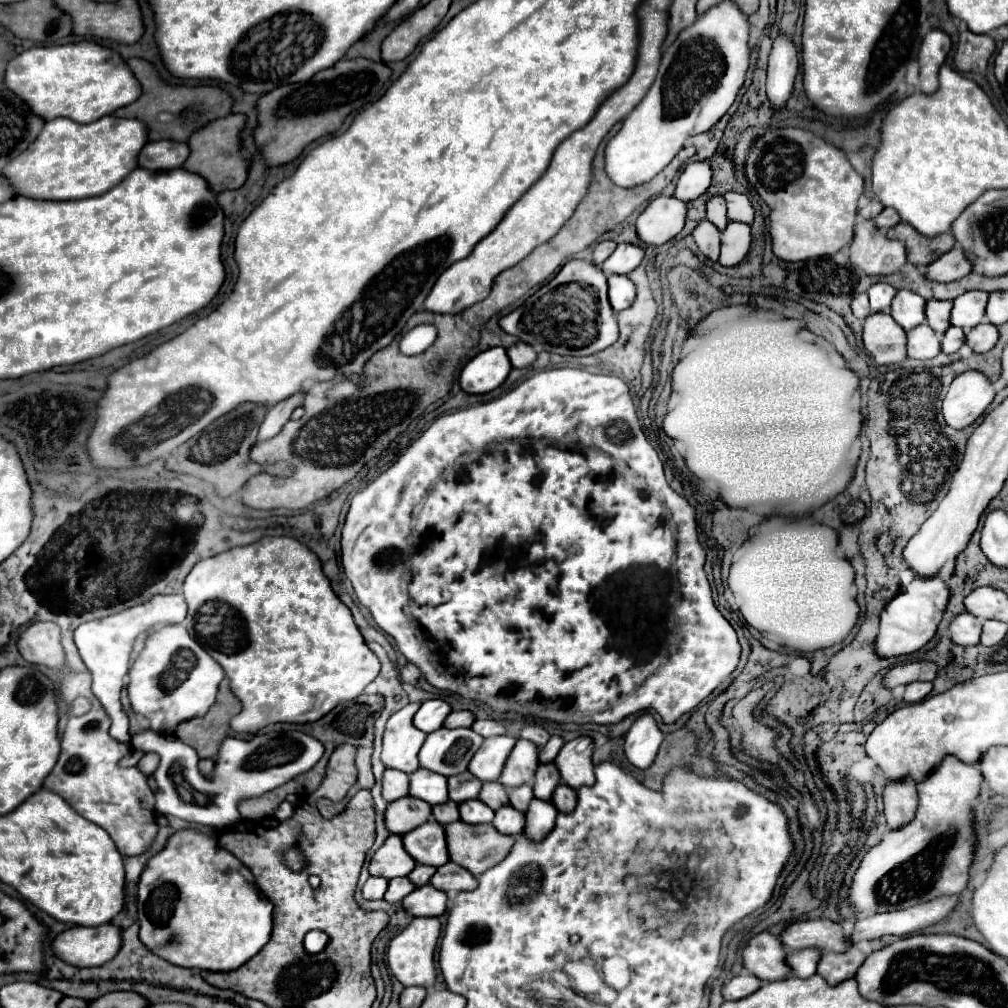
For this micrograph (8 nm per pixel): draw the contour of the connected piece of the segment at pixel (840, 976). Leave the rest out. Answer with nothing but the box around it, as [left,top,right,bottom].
[817,946,867,984]

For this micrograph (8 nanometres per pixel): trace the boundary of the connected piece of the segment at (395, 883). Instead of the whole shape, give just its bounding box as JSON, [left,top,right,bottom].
[385,878,415,902]

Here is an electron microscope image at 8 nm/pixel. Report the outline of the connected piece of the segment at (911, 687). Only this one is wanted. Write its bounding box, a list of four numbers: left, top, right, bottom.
[903,682,933,702]

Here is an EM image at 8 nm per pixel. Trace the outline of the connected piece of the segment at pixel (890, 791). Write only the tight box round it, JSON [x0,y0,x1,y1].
[883,778,917,828]

